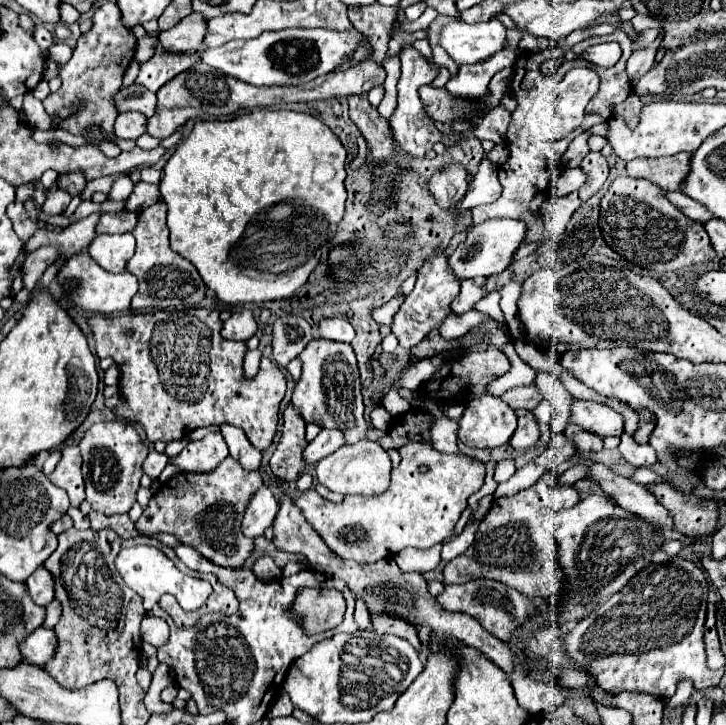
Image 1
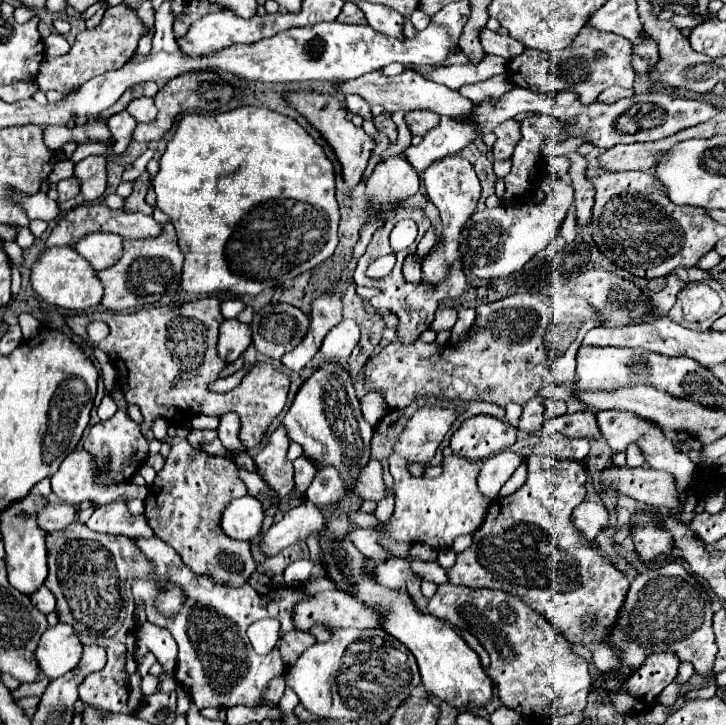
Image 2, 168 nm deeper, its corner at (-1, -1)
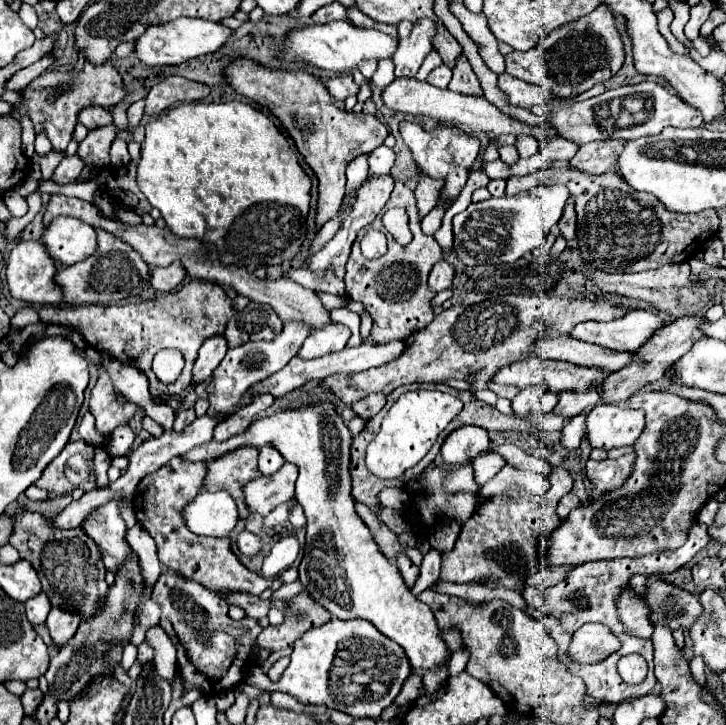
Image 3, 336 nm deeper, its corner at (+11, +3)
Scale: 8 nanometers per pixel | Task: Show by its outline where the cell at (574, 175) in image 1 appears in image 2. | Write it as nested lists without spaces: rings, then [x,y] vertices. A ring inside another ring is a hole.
[[[544,178],[542,190],[546,198],[534,208],[534,202],[516,200],[512,204],[500,204],[498,208],[486,208],[474,212],[462,232],[460,256],[464,268],[468,268],[478,278],[498,278],[510,276],[520,270],[534,254],[550,244],[550,240],[560,232],[568,208],[574,202],[574,188],[558,178]]]

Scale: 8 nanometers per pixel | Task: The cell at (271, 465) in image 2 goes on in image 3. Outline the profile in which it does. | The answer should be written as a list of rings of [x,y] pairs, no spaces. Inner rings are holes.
[[[238,448],[236,452],[228,452],[228,456],[220,456],[208,464],[208,476],[204,480],[204,488],[210,492],[224,490],[228,492],[240,510],[240,518],[248,518],[250,510],[244,500],[244,484],[260,478],[258,470],[258,450],[256,448]]]

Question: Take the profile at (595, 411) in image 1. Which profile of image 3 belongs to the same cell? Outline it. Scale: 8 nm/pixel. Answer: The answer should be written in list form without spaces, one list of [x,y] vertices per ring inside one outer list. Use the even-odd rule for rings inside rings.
[[[600,402],[586,420],[592,448],[612,450],[632,446],[644,430],[644,412]]]

